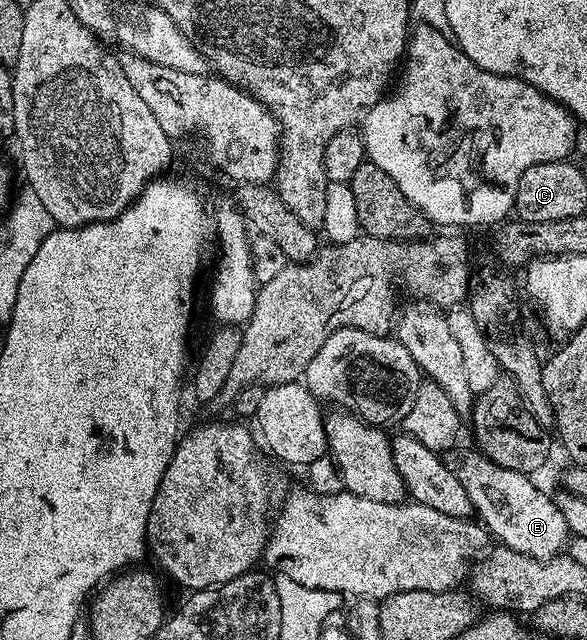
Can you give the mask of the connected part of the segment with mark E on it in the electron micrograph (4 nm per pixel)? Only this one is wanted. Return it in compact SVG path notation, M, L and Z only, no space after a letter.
M476 448L462 451L452 464L452 469L464 487L464 492L472 502L474 514L485 526L487 533L497 540L503 547L529 555L534 558L547 559L559 555L570 533L564 521L564 516L556 508L553 497L540 490L529 475L513 472L512 469L500 468L495 462L484 457L482 452Z

